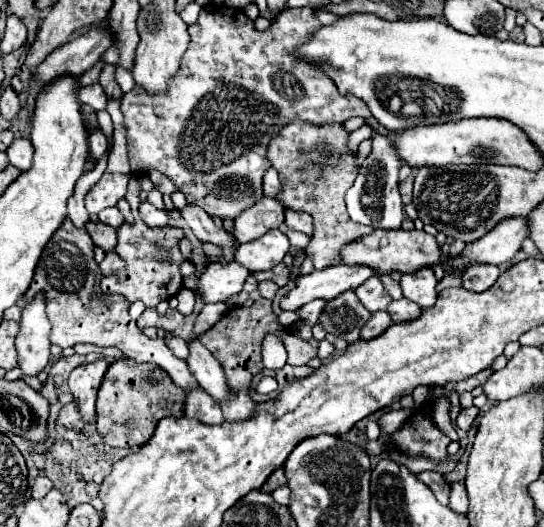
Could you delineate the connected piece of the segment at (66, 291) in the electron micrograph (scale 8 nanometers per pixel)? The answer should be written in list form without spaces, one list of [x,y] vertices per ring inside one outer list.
[[[65,219],[61,223],[61,227],[55,231],[55,235],[49,239],[49,243],[45,245],[41,259],[35,267],[35,275],[33,281],[29,285],[29,291],[25,293],[25,303],[29,303],[37,293],[45,293],[47,299],[47,317],[51,321],[51,343],[59,345],[59,347],[73,347],[77,343],[93,343],[93,345],[111,345],[117,347],[119,351],[123,351],[125,357],[133,359],[133,361],[151,361],[157,363],[161,369],[165,369],[173,383],[177,383],[181,389],[193,389],[199,387],[199,383],[193,379],[193,375],[189,373],[189,367],[183,359],[175,357],[169,347],[165,345],[163,339],[149,339],[143,335],[143,331],[137,327],[136,321],[129,317],[129,301],[123,295],[113,295],[113,297],[99,297],[99,281],[101,281],[101,269],[97,267],[95,259],[93,259],[93,241],[89,239],[89,233],[85,229],[77,229],[71,219]]]

